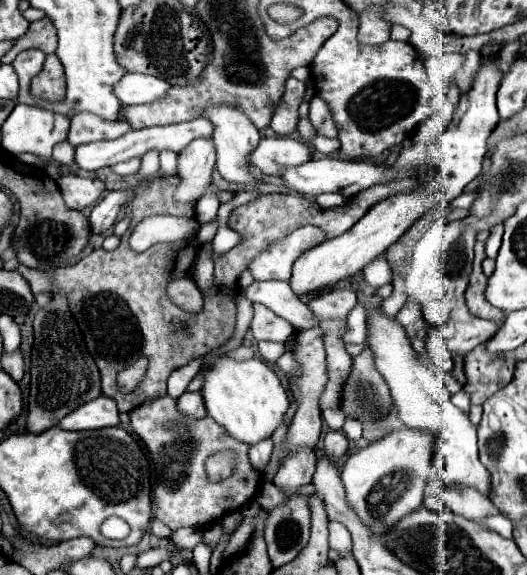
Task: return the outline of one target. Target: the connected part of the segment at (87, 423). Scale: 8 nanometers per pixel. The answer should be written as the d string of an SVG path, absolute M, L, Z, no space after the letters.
M98 396L84 406L76 408L72 414L60 420L60 428L64 430L98 430L106 426L118 426L118 408L112 398Z

